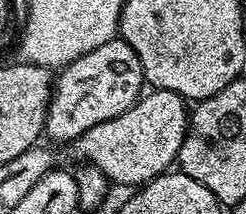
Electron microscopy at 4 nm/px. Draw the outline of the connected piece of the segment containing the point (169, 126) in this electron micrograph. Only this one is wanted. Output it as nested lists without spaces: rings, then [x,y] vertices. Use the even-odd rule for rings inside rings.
[[[151,89],[143,93],[134,106],[128,108],[128,112],[104,124],[96,124],[96,128],[88,128],[88,132],[77,139],[76,146],[82,149],[86,157],[83,159],[89,165],[100,168],[100,172],[104,172],[115,187],[141,188],[153,178],[167,173],[177,163],[189,125],[187,99],[176,92]]]

